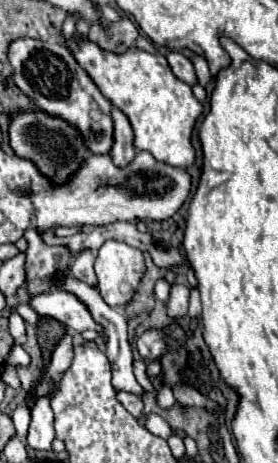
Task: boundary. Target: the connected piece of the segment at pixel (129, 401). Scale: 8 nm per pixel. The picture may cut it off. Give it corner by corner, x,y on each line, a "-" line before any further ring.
117,391
117,399
121,401
121,405
135,417
139,419
143,415
143,401
137,397
137,395
131,395
131,393
125,393
125,391

